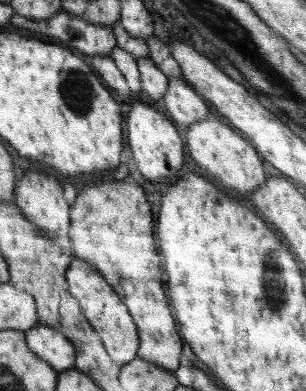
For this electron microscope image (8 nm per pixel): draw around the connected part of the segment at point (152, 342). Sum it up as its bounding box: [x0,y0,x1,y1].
[70,183,182,375]

